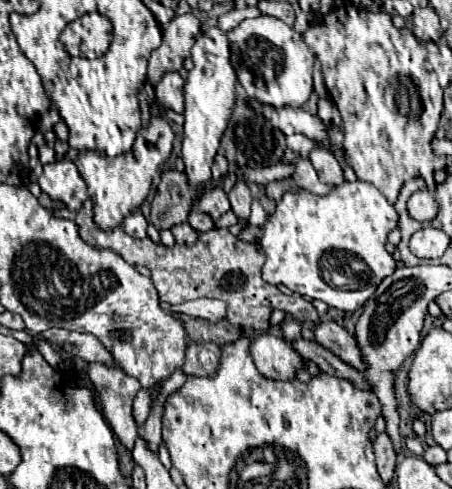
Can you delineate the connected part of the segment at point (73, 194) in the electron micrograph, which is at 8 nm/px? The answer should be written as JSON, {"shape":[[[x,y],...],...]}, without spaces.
{"shape":[[[69,149],[69,153],[65,155],[63,161],[55,161],[55,163],[49,163],[43,167],[43,175],[39,177],[39,187],[43,193],[47,193],[51,199],[55,201],[63,201],[67,205],[69,211],[79,211],[79,207],[83,205],[83,199],[87,199],[87,183],[83,181],[77,165],[75,165],[75,159],[79,157],[79,151],[77,149]]]}

